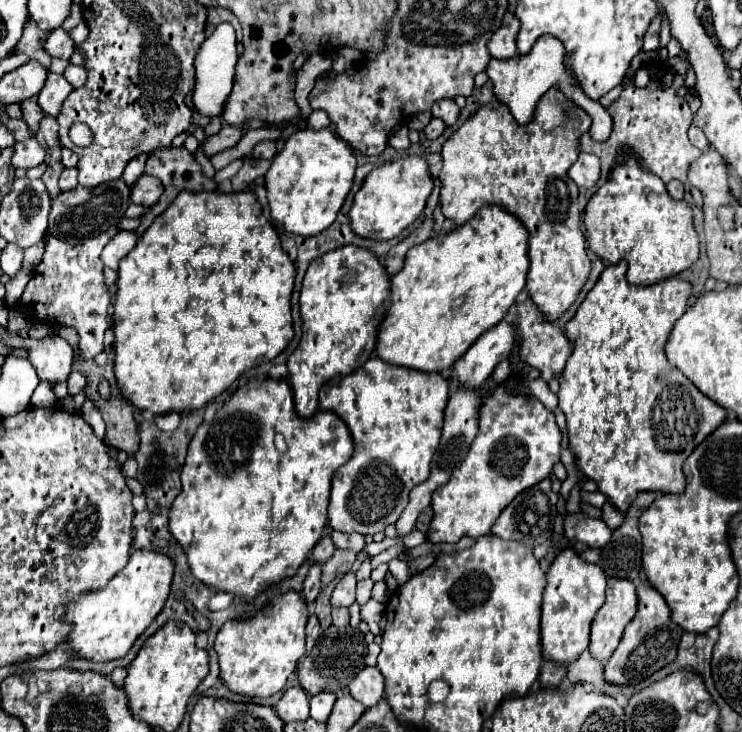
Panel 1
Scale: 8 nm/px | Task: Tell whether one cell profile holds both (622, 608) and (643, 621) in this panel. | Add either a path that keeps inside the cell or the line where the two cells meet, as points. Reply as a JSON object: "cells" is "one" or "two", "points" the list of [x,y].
{"cells":"two","points":[[603,665],[608,663],[610,656],[620,645],[626,626],[633,621],[634,616],[637,614],[638,595],[636,592],[636,582]]}

